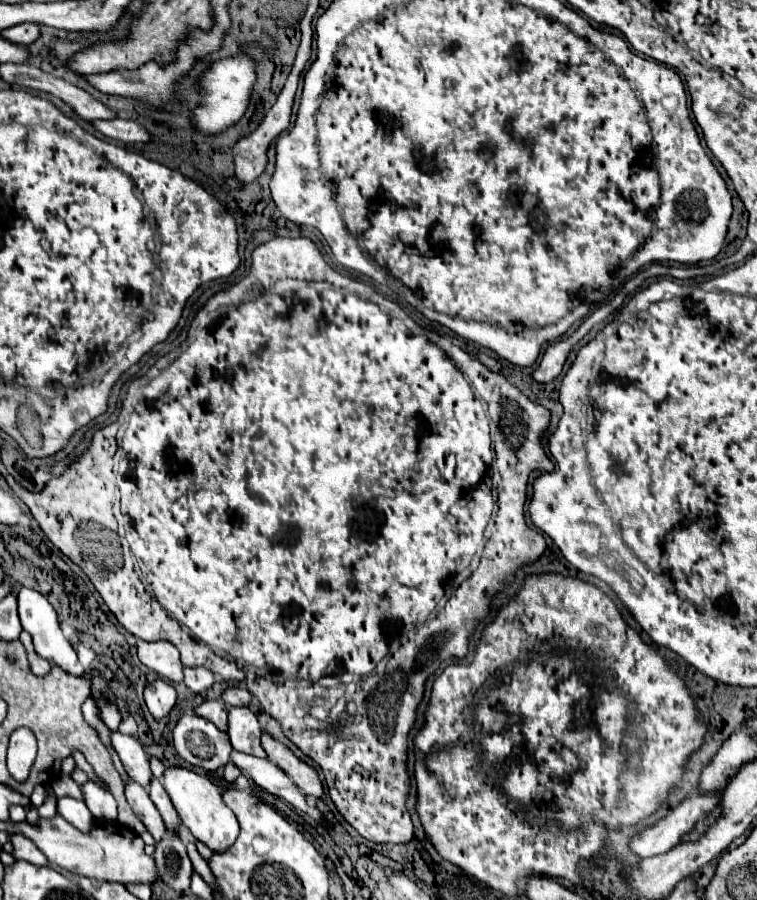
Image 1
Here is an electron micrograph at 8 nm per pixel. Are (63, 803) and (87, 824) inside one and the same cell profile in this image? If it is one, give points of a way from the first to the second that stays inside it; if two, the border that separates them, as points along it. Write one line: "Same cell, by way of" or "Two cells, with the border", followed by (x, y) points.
Same cell, by way of (76, 816)

